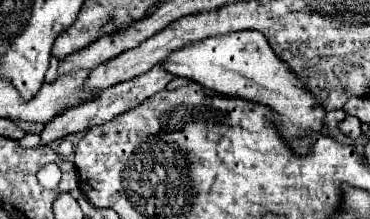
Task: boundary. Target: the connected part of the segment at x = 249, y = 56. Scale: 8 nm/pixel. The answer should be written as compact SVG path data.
M237 31L185 45L173 55L167 55L161 65L171 75L191 79L215 93L267 107L279 135L285 139L301 139L301 135L309 135L309 131L313 131L313 135L329 135L325 125L327 111L323 105L313 97L305 83L289 71L289 65L277 57L265 35L259 35L257 31Z

